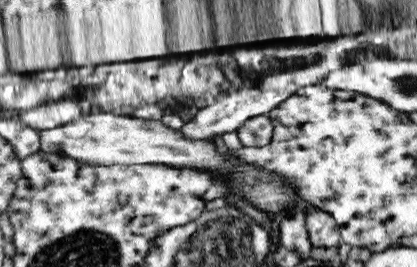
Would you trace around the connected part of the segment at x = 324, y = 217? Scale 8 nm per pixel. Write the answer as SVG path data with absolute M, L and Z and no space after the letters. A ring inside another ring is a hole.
M317 206L307 207L306 228L315 248L337 248L342 241L339 225L335 218Z

